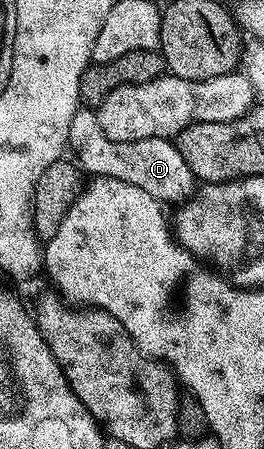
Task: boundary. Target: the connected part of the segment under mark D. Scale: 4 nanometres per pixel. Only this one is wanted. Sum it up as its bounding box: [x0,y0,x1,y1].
[68,107,196,205]

